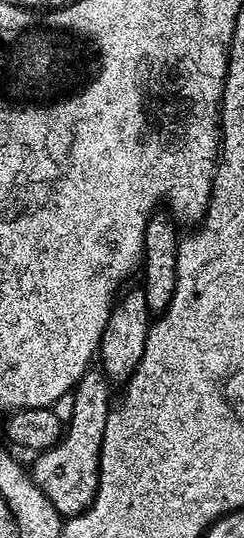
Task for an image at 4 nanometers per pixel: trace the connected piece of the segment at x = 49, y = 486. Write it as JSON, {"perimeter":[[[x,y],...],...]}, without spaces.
{"perimeter":[[[93,365],[81,377],[72,395],[75,399],[73,415],[58,444],[34,456],[32,478],[65,519],[80,515],[91,506],[99,488],[101,445],[104,444],[105,426],[113,406],[113,390],[102,368]]]}

